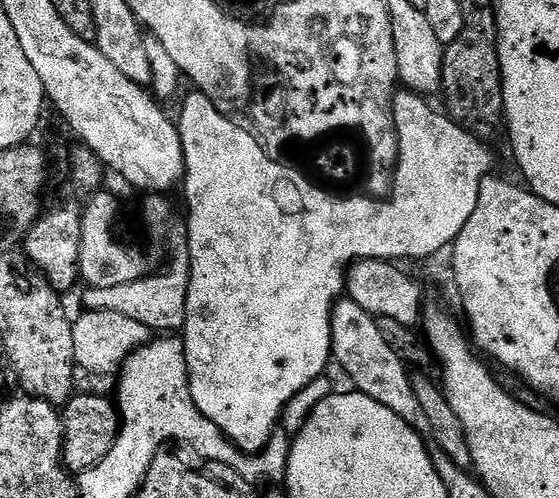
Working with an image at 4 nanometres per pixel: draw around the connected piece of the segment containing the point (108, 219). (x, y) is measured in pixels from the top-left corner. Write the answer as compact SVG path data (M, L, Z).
M98 190L93 193L90 201L85 201L82 210L82 233L80 234L80 266L78 274L81 283L86 288L111 289L112 286L121 286L124 283L136 282L151 275L150 256L138 244L125 244L118 240L118 200L107 190Z

